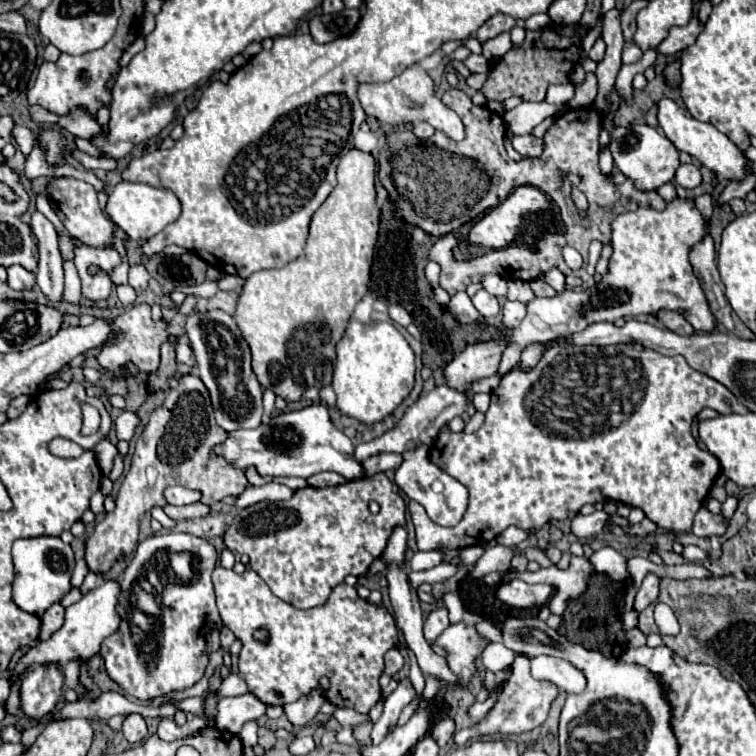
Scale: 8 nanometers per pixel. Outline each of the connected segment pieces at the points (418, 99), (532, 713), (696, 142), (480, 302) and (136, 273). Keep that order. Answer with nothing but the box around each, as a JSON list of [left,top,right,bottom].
[[358,62,464,142],[454,652,558,746],[658,98,746,180],[472,290,500,318],[128,264,150,292]]

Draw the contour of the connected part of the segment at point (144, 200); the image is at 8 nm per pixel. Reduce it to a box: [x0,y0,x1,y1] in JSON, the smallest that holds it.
[106,182,180,240]

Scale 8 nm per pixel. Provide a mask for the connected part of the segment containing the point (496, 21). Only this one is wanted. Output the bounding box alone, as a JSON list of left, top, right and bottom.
[476,14,516,42]

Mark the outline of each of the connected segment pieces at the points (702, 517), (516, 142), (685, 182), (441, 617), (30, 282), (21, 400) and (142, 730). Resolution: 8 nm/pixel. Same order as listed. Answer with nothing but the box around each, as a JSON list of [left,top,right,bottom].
[[692,508,728,536],[512,134,544,158],[674,164,702,190],[424,606,450,642],[8,264,34,290],[6,396,30,420],[122,714,148,744]]

